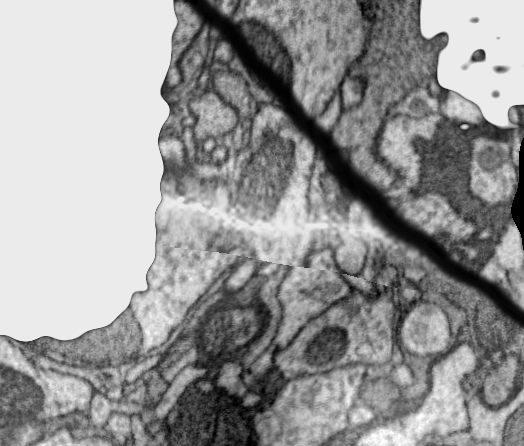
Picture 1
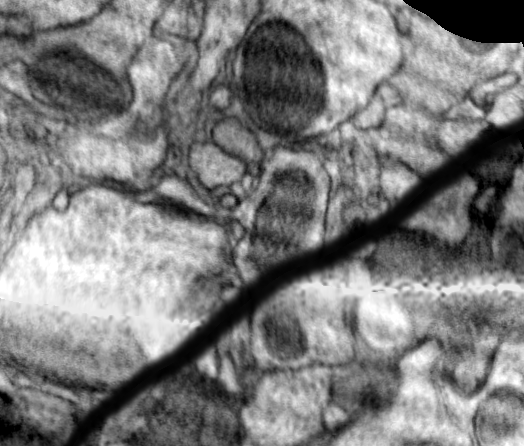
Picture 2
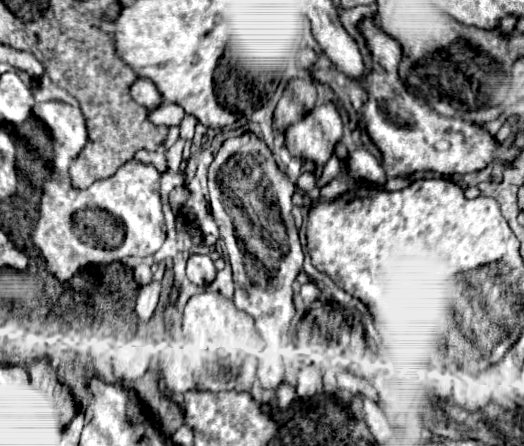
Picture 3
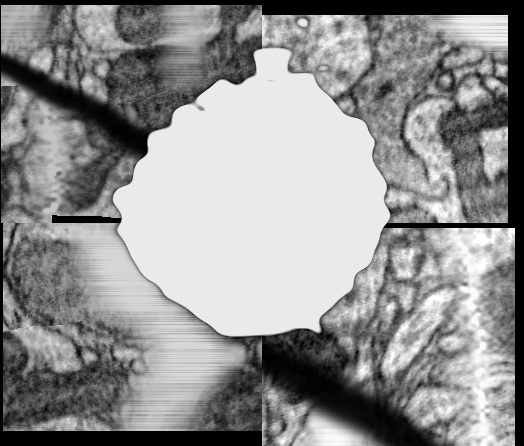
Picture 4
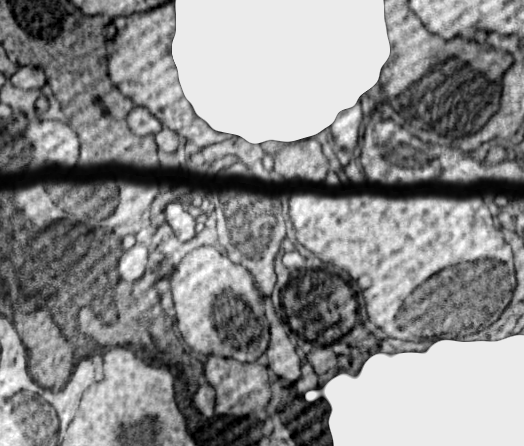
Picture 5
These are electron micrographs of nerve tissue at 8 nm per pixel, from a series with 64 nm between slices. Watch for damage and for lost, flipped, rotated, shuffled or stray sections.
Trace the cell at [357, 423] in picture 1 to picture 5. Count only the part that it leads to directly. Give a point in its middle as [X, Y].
[203, 398]

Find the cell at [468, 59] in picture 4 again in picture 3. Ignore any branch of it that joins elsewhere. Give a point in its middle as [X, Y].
[14, 59]

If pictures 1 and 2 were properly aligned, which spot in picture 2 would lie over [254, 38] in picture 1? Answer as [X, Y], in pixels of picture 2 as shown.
[282, 35]

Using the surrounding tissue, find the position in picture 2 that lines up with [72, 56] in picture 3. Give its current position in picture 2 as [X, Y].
[439, 77]

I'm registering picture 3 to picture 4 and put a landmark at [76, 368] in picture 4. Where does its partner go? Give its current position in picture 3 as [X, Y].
[462, 396]

